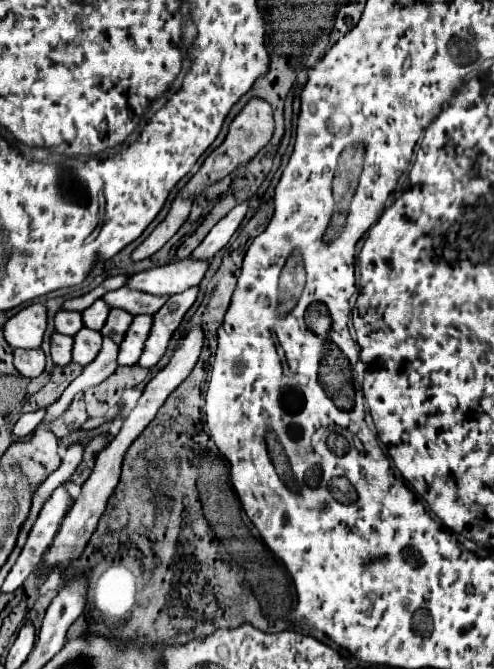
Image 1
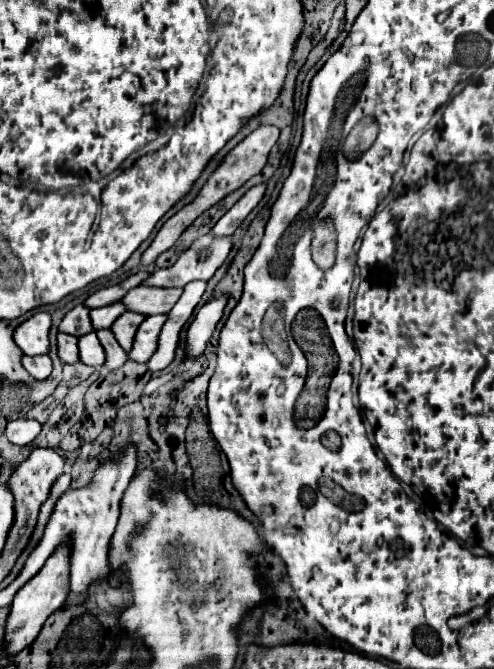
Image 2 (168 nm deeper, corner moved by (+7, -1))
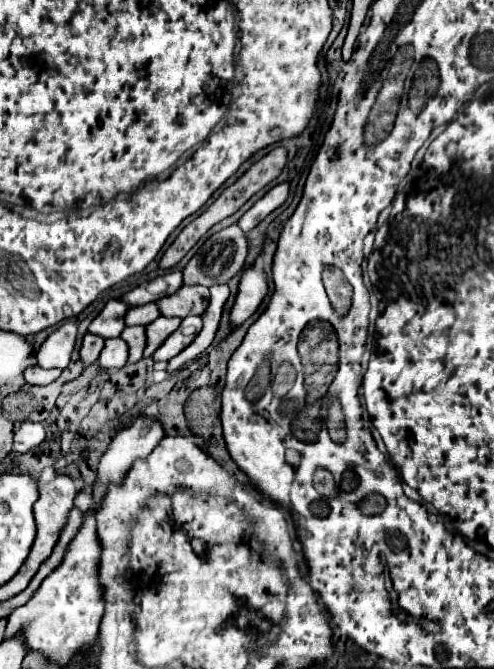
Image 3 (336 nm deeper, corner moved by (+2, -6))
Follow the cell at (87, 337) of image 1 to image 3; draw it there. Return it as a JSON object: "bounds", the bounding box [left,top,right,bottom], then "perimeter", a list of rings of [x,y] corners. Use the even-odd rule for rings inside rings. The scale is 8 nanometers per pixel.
{"bounds":[99,337,129,371],"perimeter":[[[121,337],[105,341],[105,347],[99,357],[99,363],[103,369],[117,371],[127,363],[127,359],[129,359],[129,345],[125,345],[125,341],[121,341]]]}

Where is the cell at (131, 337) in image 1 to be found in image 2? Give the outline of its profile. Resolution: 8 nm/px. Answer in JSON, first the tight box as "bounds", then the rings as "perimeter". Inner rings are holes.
{"bounds":[128,314,166,362],"perimeter":[[[160,314],[160,316],[148,316],[140,324],[140,328],[136,330],[136,336],[134,336],[132,352],[128,352],[130,360],[136,360],[136,362],[148,362],[150,360],[150,356],[156,352],[158,332],[160,332],[160,326],[164,322],[166,322],[166,316]]]}

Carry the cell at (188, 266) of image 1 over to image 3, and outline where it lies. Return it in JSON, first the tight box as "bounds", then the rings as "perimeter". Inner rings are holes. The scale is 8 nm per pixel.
{"bounds":[183,225,247,287],"perimeter":[[[231,225],[219,233],[213,233],[201,247],[199,251],[191,257],[191,261],[187,263],[187,267],[183,269],[183,281],[185,285],[205,285],[205,287],[213,287],[213,285],[221,285],[227,283],[231,277],[235,277],[239,273],[239,269],[243,269],[245,259],[247,259],[247,237],[245,233],[237,227]]]}

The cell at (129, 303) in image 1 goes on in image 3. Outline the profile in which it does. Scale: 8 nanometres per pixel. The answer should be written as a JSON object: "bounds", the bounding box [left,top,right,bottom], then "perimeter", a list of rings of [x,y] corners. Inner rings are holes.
{"bounds":[157,285,209,319],"perimeter":[[[185,285],[177,293],[157,301],[165,317],[181,317],[181,319],[205,313],[207,303],[209,303],[209,289],[201,285]]]}

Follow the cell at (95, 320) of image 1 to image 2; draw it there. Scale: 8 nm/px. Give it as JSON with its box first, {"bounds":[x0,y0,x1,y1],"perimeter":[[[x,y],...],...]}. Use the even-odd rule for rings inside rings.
{"bounds":[90,302,126,330],"perimeter":[[[120,302],[110,304],[110,306],[102,306],[102,308],[94,308],[94,310],[90,310],[90,320],[92,320],[94,330],[110,328],[112,322],[114,322],[122,312],[126,312],[126,308],[124,308]]]}

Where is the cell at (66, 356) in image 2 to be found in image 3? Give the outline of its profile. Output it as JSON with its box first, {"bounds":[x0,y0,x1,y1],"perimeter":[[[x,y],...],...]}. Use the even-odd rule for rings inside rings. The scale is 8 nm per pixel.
{"bounds":[81,333,105,363],"perimeter":[[[89,333],[83,339],[83,347],[81,347],[81,359],[83,363],[93,363],[97,361],[97,357],[101,355],[101,345],[105,345],[105,339]]]}

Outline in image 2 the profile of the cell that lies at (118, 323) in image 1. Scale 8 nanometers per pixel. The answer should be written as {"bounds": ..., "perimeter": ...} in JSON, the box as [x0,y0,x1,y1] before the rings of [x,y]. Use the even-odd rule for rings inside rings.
{"bounds":[112,312,144,352],"perimeter":[[[124,312],[122,316],[116,318],[116,324],[112,324],[112,334],[118,340],[118,344],[122,344],[122,348],[128,352],[132,348],[132,340],[134,340],[134,332],[138,328],[138,324],[144,320],[144,316],[136,314],[136,312]]]}

